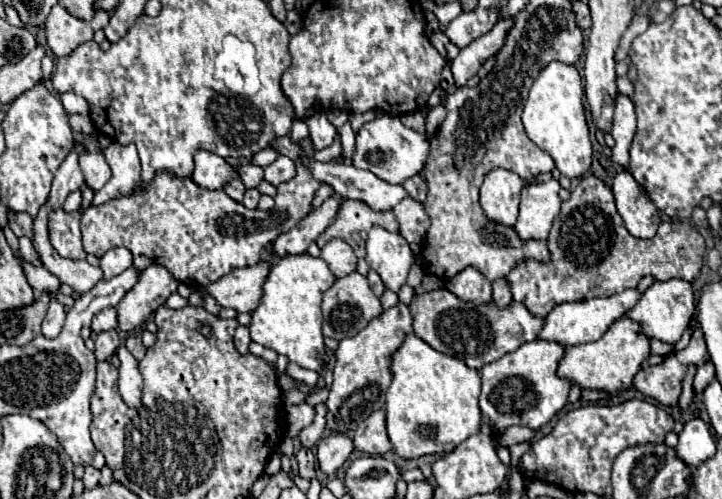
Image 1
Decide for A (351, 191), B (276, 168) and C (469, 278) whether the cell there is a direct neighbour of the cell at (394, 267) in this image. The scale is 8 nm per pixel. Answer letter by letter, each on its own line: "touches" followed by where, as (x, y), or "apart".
A: apart
B: apart
C: apart

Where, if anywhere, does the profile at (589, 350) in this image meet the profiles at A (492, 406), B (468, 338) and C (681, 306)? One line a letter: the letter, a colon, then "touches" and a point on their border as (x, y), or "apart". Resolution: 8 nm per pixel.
A: touches (557, 368)
B: apart
C: touches (638, 327)

